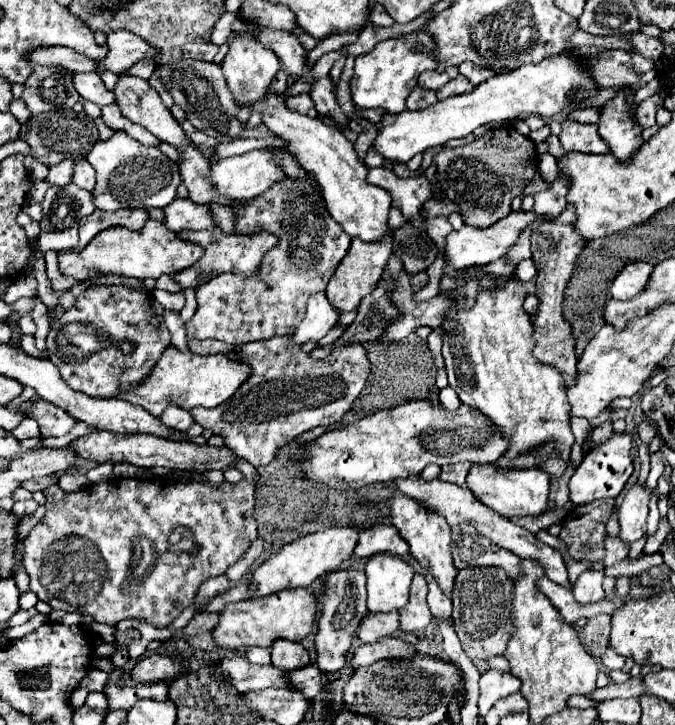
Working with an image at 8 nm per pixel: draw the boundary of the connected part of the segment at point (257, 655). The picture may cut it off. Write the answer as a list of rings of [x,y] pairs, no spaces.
[[[247,648],[245,656],[255,664],[271,664],[269,648]]]

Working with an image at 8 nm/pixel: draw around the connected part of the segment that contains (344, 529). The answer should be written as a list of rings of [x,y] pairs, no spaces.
[[[333,524],[329,528],[323,528],[315,534],[307,534],[265,560],[261,566],[253,570],[253,586],[257,588],[255,596],[267,596],[285,588],[299,588],[299,586],[309,586],[317,578],[335,572],[341,568],[343,562],[347,562],[353,556],[353,548],[359,540],[359,528],[357,526],[341,526]]]

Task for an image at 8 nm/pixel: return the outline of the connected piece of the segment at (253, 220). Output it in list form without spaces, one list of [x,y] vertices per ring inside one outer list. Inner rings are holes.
[[[307,174],[305,180],[291,180],[285,176],[279,184],[273,184],[267,192],[263,192],[259,198],[249,200],[245,206],[231,206],[235,210],[235,232],[237,234],[253,234],[259,230],[277,234],[279,244],[271,248],[271,252],[265,254],[259,270],[251,276],[243,274],[231,274],[223,272],[209,282],[201,284],[197,288],[197,312],[187,322],[187,338],[189,340],[223,340],[227,344],[245,344],[251,340],[265,340],[273,336],[287,336],[291,334],[291,328],[303,320],[305,304],[311,294],[325,292],[331,276],[335,274],[335,268],[343,260],[343,256],[349,250],[351,236],[331,220],[331,214],[327,212],[327,206],[323,204],[323,198],[317,196],[319,184],[315,184],[315,178]]]

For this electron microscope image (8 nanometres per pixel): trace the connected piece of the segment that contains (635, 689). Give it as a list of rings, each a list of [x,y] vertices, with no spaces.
[[[641,676],[631,678],[625,684],[609,684],[605,688],[597,688],[593,694],[589,694],[591,700],[595,702],[603,702],[603,700],[611,700],[611,698],[633,698],[633,696],[641,696],[645,692],[641,680]]]

